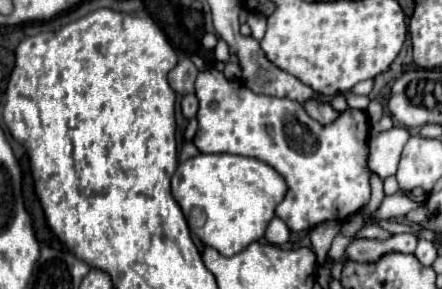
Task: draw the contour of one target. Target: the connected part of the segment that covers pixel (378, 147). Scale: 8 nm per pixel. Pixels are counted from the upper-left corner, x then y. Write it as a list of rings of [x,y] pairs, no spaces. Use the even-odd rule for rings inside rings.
[[[392,127],[390,131],[384,131],[372,137],[370,155],[368,155],[370,171],[374,171],[380,179],[396,175],[400,153],[408,137],[410,133],[402,127]]]

